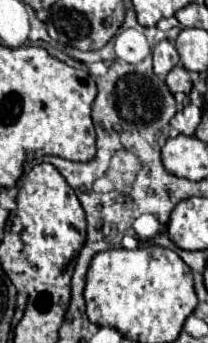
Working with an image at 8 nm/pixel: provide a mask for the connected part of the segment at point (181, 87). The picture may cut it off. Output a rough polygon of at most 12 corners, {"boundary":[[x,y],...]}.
{"boundary":[[181,65],[167,75],[171,93],[189,93],[191,77]]}

